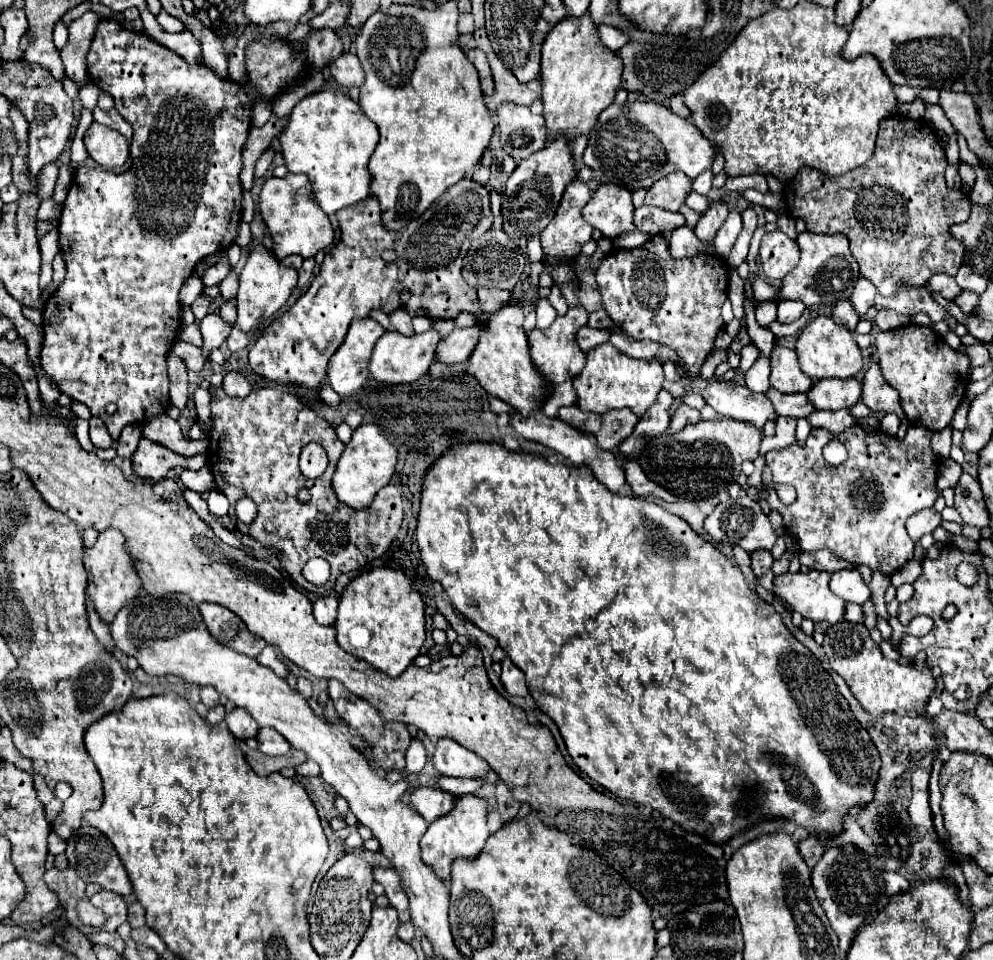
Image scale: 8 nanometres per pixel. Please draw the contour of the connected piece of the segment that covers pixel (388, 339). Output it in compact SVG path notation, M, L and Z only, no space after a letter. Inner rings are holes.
M390 329L386 331L372 353L372 363L370 363L370 373L376 381L386 381L386 383L412 383L416 379L420 379L422 375L428 373L434 357L436 357L436 345L438 345L440 337L434 329L426 331L426 333L414 333L410 337Z

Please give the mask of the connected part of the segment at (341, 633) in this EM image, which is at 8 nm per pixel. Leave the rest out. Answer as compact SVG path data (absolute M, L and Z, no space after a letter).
M376 567L354 577L340 595L334 623L338 645L390 677L398 677L420 653L426 639L424 603L410 577L392 567Z

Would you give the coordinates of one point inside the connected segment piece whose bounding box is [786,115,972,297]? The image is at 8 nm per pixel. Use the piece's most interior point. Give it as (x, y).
(897, 210)

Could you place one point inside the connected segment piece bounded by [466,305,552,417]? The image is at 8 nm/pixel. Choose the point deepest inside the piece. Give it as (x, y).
(501, 361)

